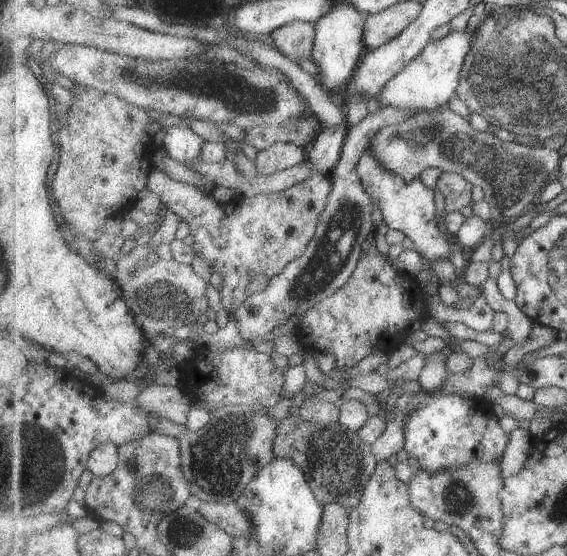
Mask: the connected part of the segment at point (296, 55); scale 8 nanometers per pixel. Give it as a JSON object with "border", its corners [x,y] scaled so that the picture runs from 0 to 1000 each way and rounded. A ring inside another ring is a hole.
{"border":[[[524,36],[492,49],[478,65],[483,83],[522,113],[541,106],[550,112],[557,41]]]}

